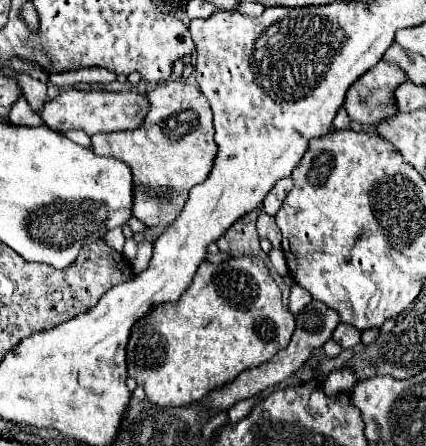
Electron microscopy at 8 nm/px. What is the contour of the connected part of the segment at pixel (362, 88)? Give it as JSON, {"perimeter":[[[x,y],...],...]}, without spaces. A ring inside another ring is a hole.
{"perimeter":[[[379,60],[379,64],[375,68],[371,68],[367,74],[363,74],[363,78],[359,78],[359,82],[355,82],[355,86],[351,86],[347,90],[347,98],[345,98],[343,106],[349,114],[349,118],[361,122],[363,126],[375,126],[379,122],[387,122],[393,116],[397,116],[399,110],[395,106],[393,92],[405,80],[407,80],[407,74],[399,66],[395,66],[393,62],[387,62],[387,60]]]}

